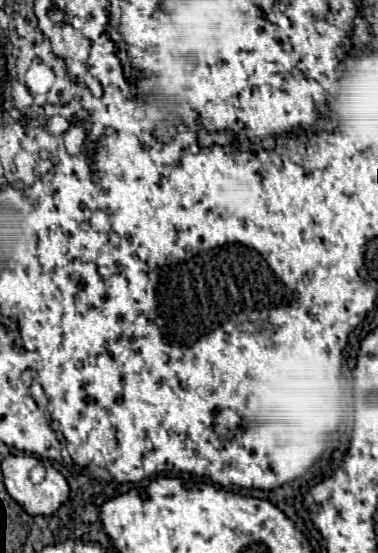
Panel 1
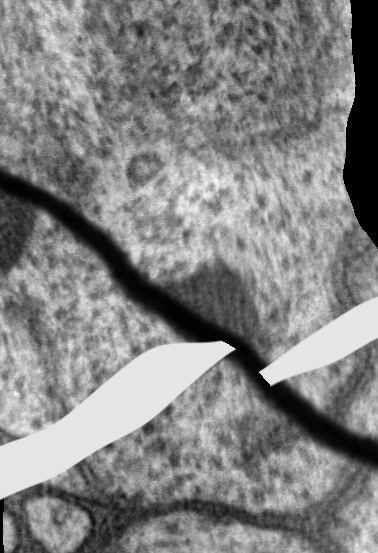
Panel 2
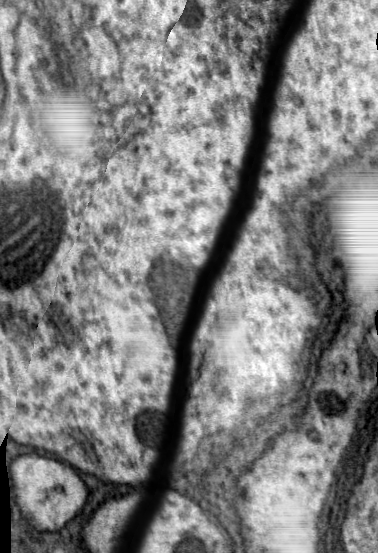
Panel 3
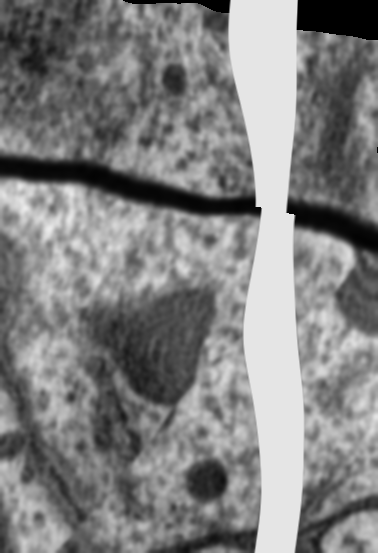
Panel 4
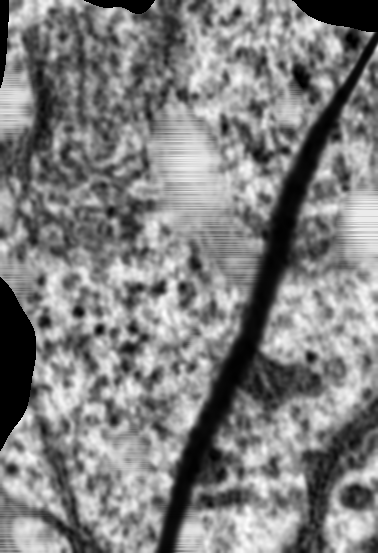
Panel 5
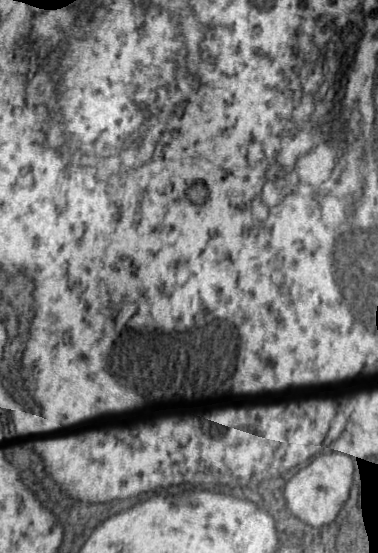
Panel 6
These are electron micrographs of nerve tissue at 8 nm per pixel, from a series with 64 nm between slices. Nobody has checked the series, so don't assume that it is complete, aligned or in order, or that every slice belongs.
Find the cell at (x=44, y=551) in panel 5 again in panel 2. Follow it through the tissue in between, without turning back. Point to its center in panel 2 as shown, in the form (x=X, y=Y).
(x=63, y=539)

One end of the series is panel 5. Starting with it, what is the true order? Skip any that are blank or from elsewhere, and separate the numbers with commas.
5, 1, 2, 6, 4, 3

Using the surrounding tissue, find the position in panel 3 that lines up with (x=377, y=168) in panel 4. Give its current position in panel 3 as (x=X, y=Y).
(x=15, y=104)

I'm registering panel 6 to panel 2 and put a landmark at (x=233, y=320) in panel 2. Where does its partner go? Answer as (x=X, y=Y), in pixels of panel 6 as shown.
(x=121, y=357)

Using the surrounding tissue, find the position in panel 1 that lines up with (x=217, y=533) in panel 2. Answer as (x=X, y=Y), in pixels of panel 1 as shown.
(x=185, y=500)

